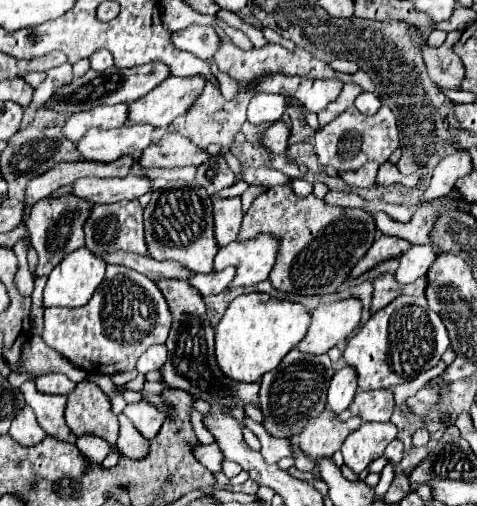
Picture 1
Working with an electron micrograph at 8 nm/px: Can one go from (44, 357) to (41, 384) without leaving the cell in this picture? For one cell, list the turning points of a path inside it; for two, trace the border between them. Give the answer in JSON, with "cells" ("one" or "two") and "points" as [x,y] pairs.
{"cells":"two","points":[[40,373],[48,374],[53,372],[63,372],[63,374],[66,375],[68,379],[71,379],[74,383],[77,384]]}

